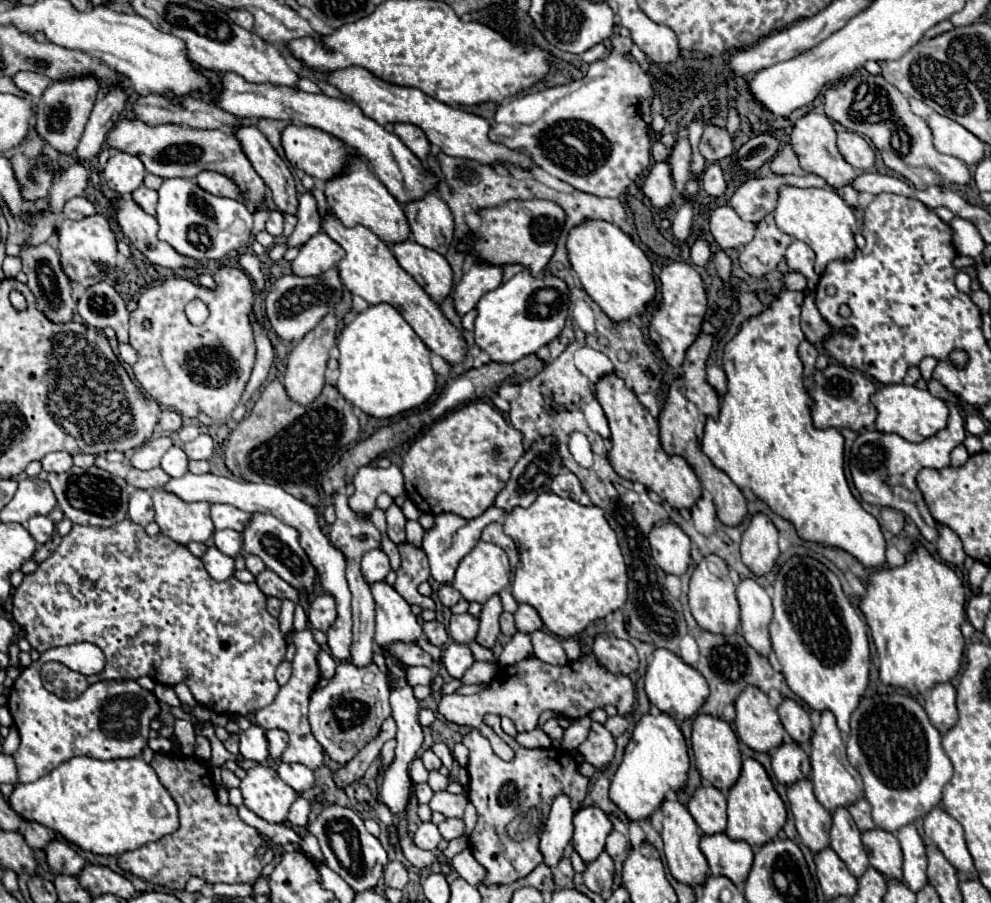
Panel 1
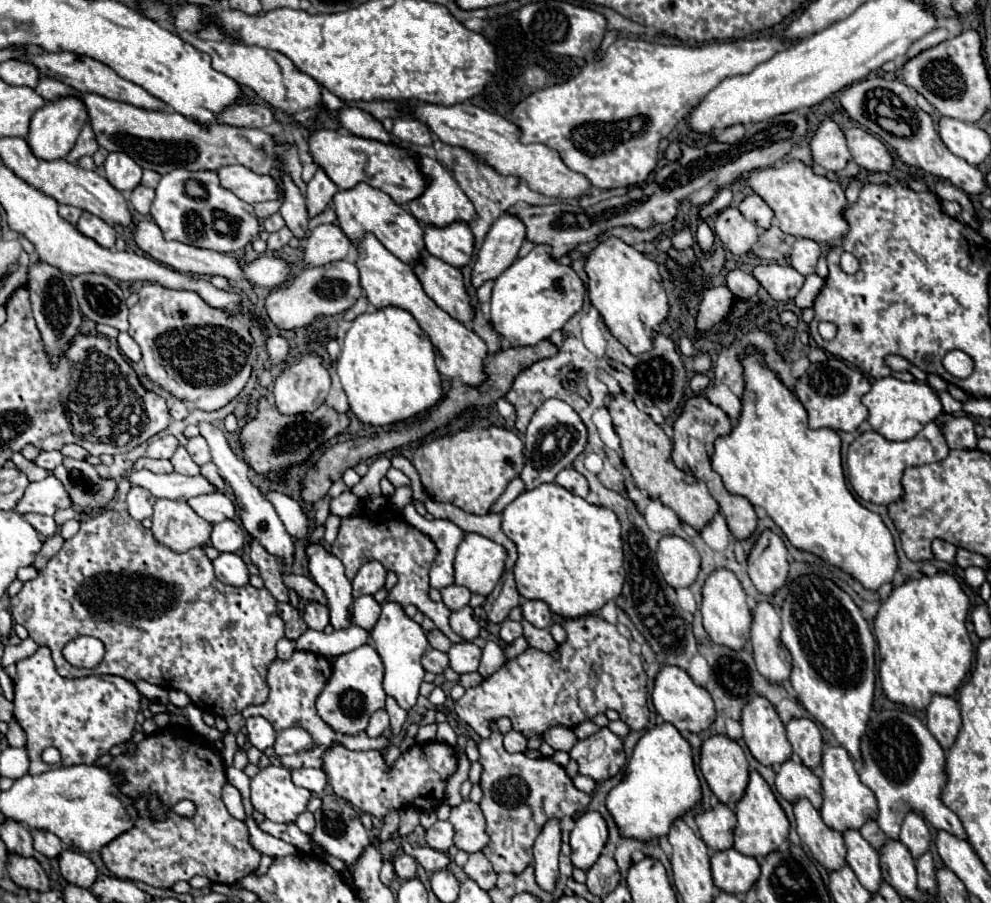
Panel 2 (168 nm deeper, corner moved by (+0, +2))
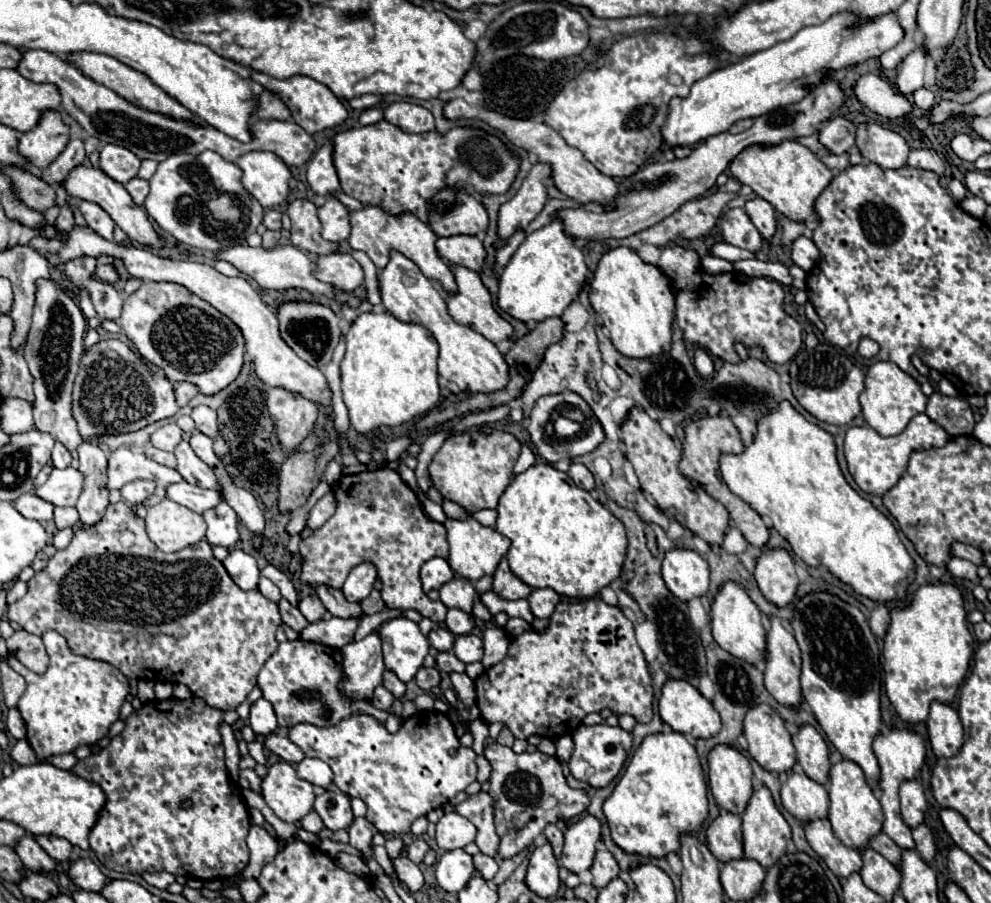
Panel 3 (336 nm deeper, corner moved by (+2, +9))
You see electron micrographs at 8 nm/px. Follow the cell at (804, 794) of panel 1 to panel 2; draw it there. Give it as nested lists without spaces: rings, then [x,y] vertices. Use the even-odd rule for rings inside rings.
[[[798,799],[794,803],[796,831],[800,839],[810,847],[814,859],[826,869],[840,869],[846,861],[846,847],[842,841],[842,833],[830,829],[818,809],[808,799]]]

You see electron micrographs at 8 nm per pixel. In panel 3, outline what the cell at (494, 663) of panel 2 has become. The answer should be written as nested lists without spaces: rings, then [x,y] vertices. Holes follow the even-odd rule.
[[[488,628],[484,632],[484,658],[482,658],[484,668],[490,668],[496,662],[500,662],[506,656],[508,646],[510,646],[508,634],[502,628]]]

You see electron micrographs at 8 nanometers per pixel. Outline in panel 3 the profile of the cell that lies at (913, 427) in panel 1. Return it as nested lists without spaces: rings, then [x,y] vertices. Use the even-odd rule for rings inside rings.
[[[876,362],[866,372],[866,390],[860,394],[864,420],[880,434],[880,436],[896,436],[900,434],[908,422],[924,412],[928,398],[922,394],[920,384],[902,372],[894,362]]]

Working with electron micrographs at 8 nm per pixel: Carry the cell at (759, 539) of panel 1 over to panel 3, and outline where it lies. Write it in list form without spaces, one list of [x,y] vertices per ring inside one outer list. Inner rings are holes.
[[[782,548],[766,550],[758,558],[754,576],[764,598],[776,604],[778,608],[788,606],[794,600],[798,588],[798,576],[796,576],[794,560],[786,550]]]

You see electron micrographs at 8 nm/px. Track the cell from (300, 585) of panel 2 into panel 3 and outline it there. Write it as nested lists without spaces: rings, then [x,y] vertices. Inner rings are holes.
[[[318,586],[314,592],[324,602],[326,610],[336,618],[348,620],[348,618],[362,618],[364,616],[360,604],[348,602],[340,590],[334,590],[334,588],[328,588],[328,586]]]

